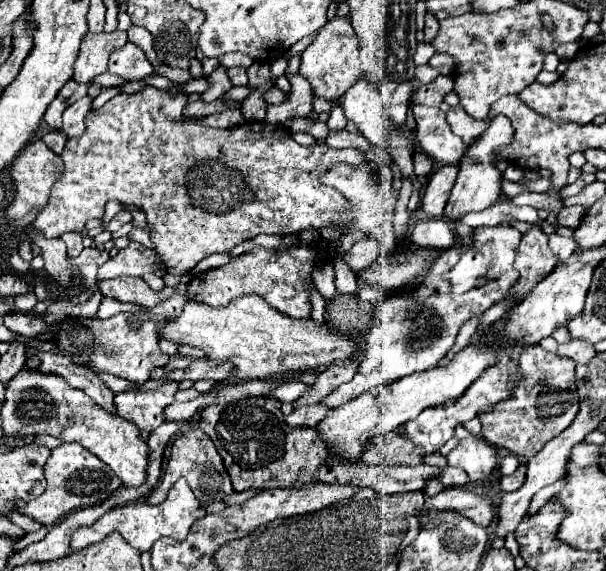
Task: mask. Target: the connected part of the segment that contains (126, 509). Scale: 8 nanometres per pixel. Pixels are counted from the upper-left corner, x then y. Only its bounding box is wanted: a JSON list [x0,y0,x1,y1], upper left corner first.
[68,478,204,554]

